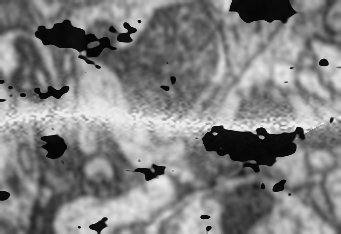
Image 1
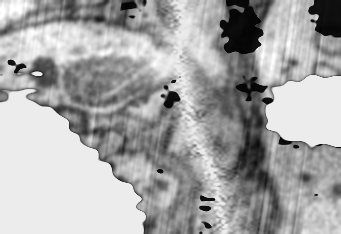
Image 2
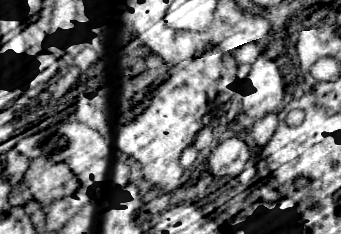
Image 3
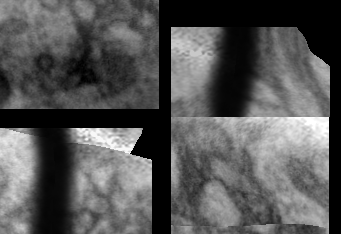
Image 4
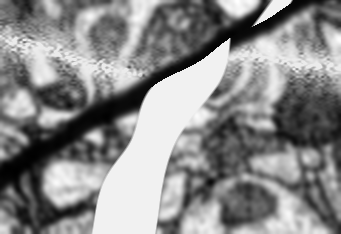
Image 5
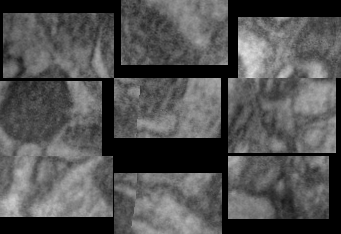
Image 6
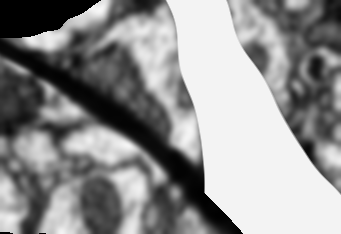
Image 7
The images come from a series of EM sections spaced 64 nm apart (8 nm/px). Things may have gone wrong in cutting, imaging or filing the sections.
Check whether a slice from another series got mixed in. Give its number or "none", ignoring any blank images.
2

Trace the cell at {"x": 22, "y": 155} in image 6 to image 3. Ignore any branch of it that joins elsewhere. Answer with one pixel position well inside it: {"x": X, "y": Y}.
{"x": 15, "y": 165}

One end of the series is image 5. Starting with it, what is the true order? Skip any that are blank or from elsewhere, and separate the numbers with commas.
5, 1, 6, 7, 4, 3

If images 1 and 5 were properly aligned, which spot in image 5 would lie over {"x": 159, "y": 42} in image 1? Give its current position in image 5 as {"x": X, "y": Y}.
{"x": 166, "y": 48}

